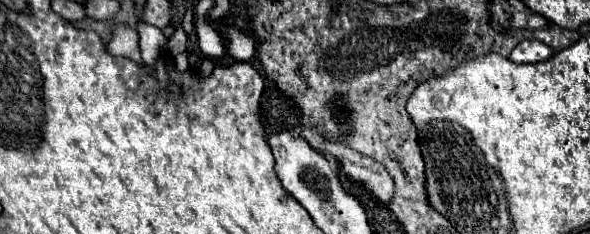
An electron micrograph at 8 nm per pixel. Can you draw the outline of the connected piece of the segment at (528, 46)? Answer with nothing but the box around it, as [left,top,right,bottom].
[510,40,552,64]

